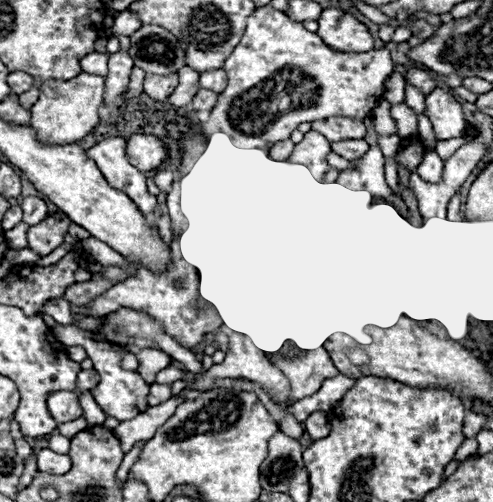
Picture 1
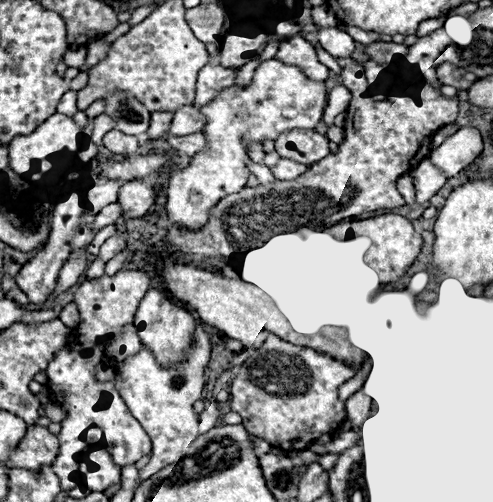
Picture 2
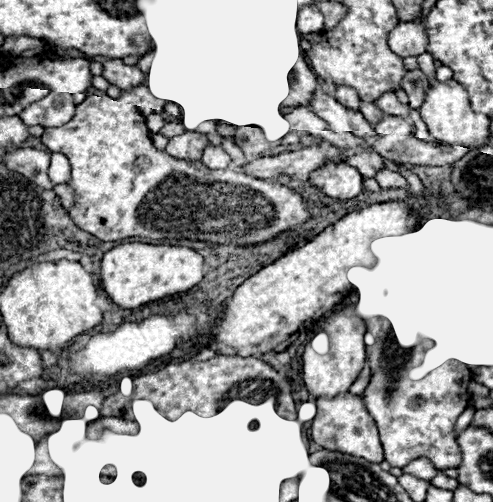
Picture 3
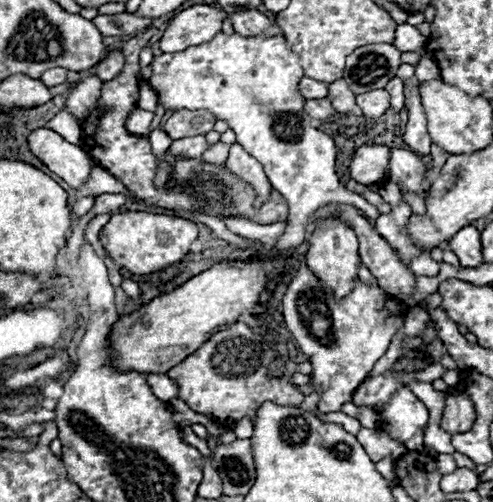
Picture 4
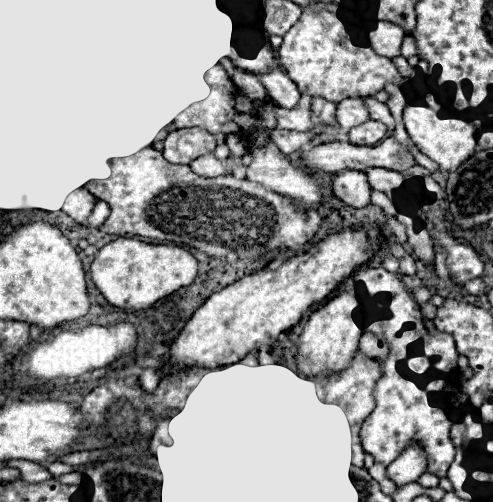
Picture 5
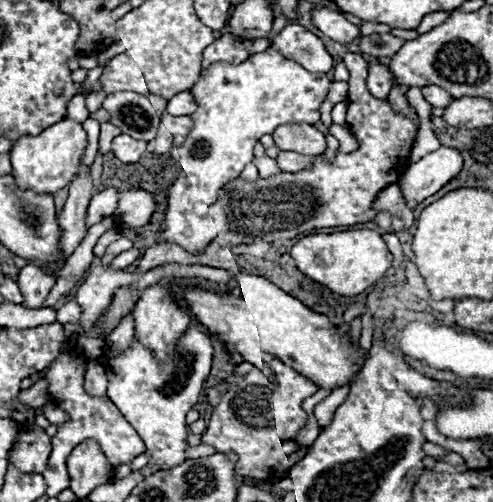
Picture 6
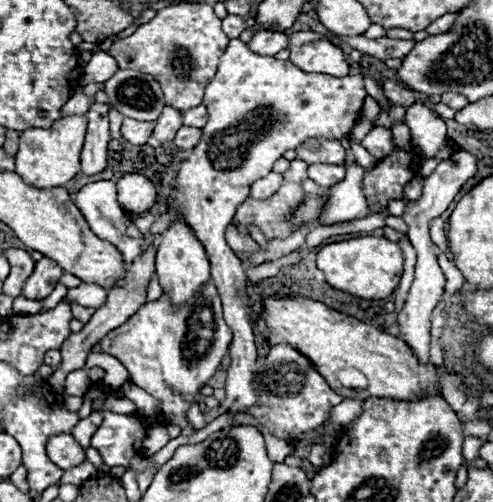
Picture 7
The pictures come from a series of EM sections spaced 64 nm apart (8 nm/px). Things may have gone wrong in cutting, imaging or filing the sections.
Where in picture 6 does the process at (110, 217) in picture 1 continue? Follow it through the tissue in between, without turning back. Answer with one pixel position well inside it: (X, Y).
(25, 222)

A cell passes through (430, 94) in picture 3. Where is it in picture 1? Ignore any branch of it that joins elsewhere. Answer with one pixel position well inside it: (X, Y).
(67, 110)

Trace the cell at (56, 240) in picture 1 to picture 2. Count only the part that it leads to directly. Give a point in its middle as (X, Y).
(38, 279)

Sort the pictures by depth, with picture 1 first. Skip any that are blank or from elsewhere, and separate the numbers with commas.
1, 7, 4, 6, 2, 5, 3

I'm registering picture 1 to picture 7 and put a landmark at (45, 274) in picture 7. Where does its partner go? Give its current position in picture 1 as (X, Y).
(56, 224)

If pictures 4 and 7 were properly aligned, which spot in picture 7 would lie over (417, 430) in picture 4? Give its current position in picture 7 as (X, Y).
(99, 459)

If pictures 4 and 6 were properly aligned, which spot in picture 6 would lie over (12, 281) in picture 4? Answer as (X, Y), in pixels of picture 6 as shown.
(475, 303)

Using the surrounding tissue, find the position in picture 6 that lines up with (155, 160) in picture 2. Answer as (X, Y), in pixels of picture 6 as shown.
(162, 168)

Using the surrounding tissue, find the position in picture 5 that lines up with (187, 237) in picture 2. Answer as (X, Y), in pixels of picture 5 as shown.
(308, 232)

